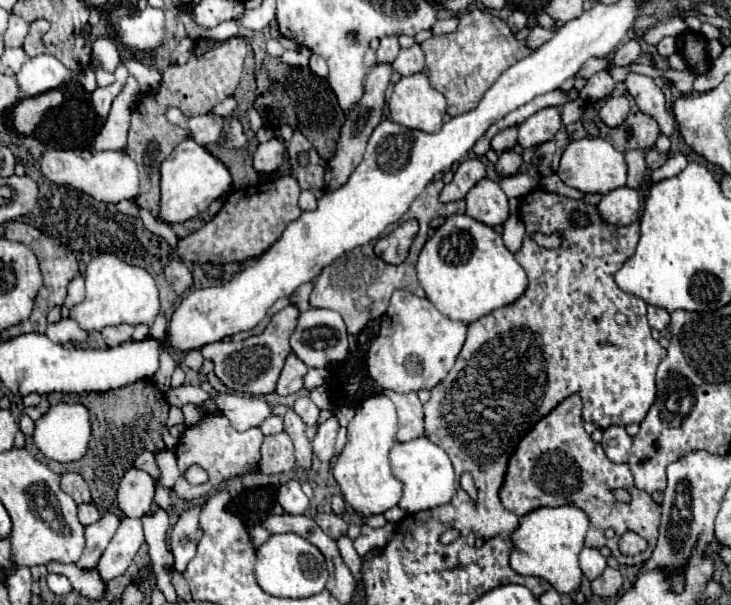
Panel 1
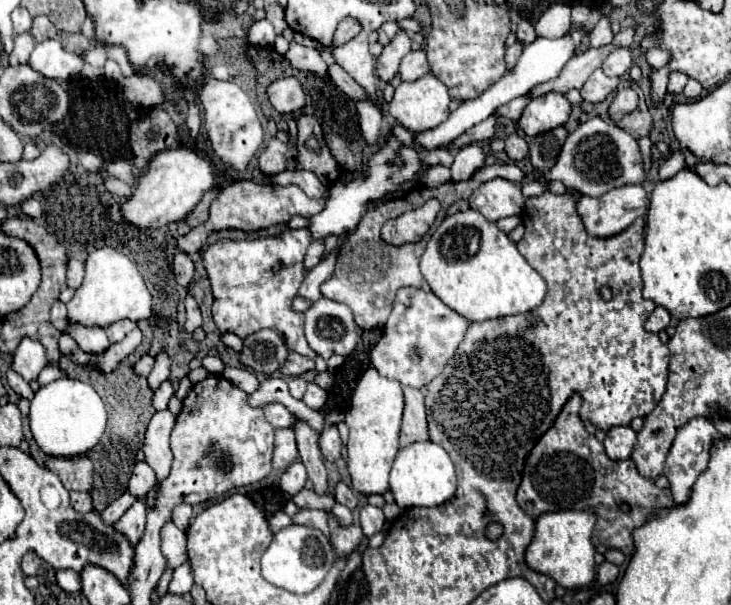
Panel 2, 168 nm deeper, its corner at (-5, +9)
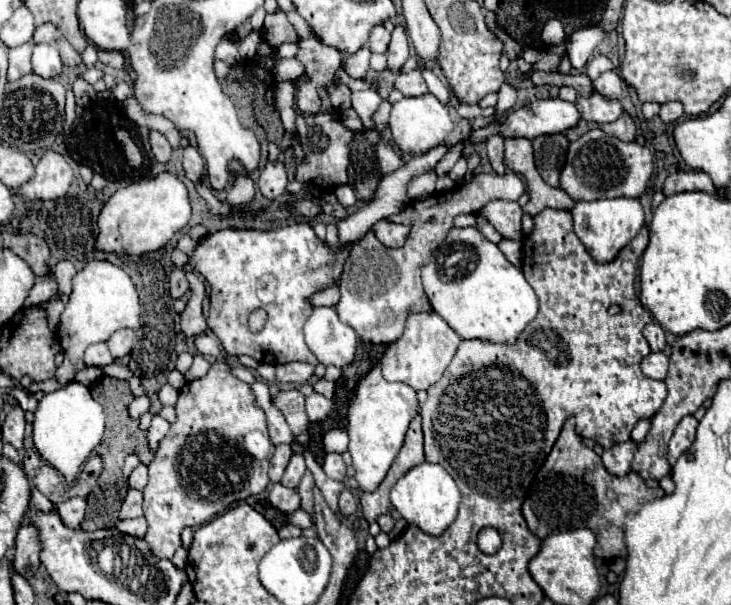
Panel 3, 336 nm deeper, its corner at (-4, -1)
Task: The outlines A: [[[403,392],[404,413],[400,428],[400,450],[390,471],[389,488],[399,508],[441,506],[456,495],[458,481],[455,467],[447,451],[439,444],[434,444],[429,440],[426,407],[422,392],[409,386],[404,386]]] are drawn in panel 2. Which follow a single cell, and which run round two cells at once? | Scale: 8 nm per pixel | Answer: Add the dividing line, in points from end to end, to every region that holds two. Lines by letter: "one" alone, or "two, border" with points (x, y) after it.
A: two, border (428, 440), (415, 441), (400, 447)

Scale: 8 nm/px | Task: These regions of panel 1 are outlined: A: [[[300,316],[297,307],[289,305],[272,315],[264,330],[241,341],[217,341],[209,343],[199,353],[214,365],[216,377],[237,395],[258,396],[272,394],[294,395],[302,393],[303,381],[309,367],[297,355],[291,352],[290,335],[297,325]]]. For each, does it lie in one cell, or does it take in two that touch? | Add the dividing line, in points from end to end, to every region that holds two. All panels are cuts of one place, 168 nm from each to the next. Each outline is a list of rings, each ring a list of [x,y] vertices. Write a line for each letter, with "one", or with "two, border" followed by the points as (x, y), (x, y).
A: two, border (291, 352), (284, 359), (275, 384), (276, 390)

